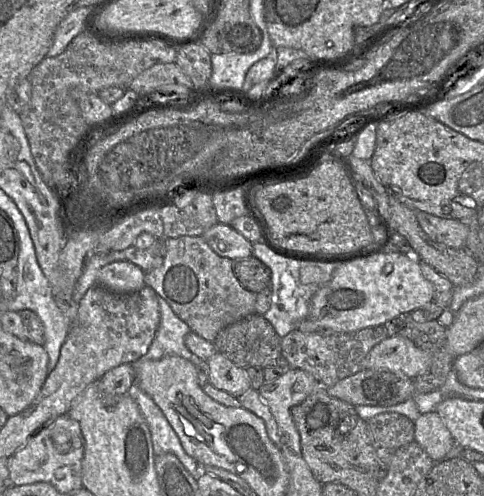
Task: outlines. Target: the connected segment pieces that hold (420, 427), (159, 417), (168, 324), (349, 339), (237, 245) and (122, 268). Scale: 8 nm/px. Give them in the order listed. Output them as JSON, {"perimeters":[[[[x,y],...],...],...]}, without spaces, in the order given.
{"perimeters":[[[[436,411],[423,413],[414,422],[415,441],[435,461],[444,460],[457,445],[451,432]]],[[[136,384],[130,388],[128,394],[138,404],[146,420],[151,434],[154,455],[174,454],[186,470],[197,479],[200,474],[202,474],[201,466],[185,452],[177,434],[174,432],[160,408]]],[[[159,295],[158,303],[161,314],[160,324],[148,352],[141,358],[159,360],[167,356],[180,356],[188,360],[199,360],[189,351],[184,342],[185,336],[191,331],[190,327]]],[[[383,325],[360,329],[355,332],[319,330],[305,333],[292,330],[281,339],[282,355],[288,367],[298,368],[310,373],[324,388],[365,369],[365,360],[377,344],[388,337]]],[[[217,223],[207,230],[202,237],[219,256],[233,261],[252,256],[253,243],[231,225]]],[[[115,261],[103,266],[98,273],[97,284],[115,293],[133,293],[145,284],[145,272],[129,261]]]]}

